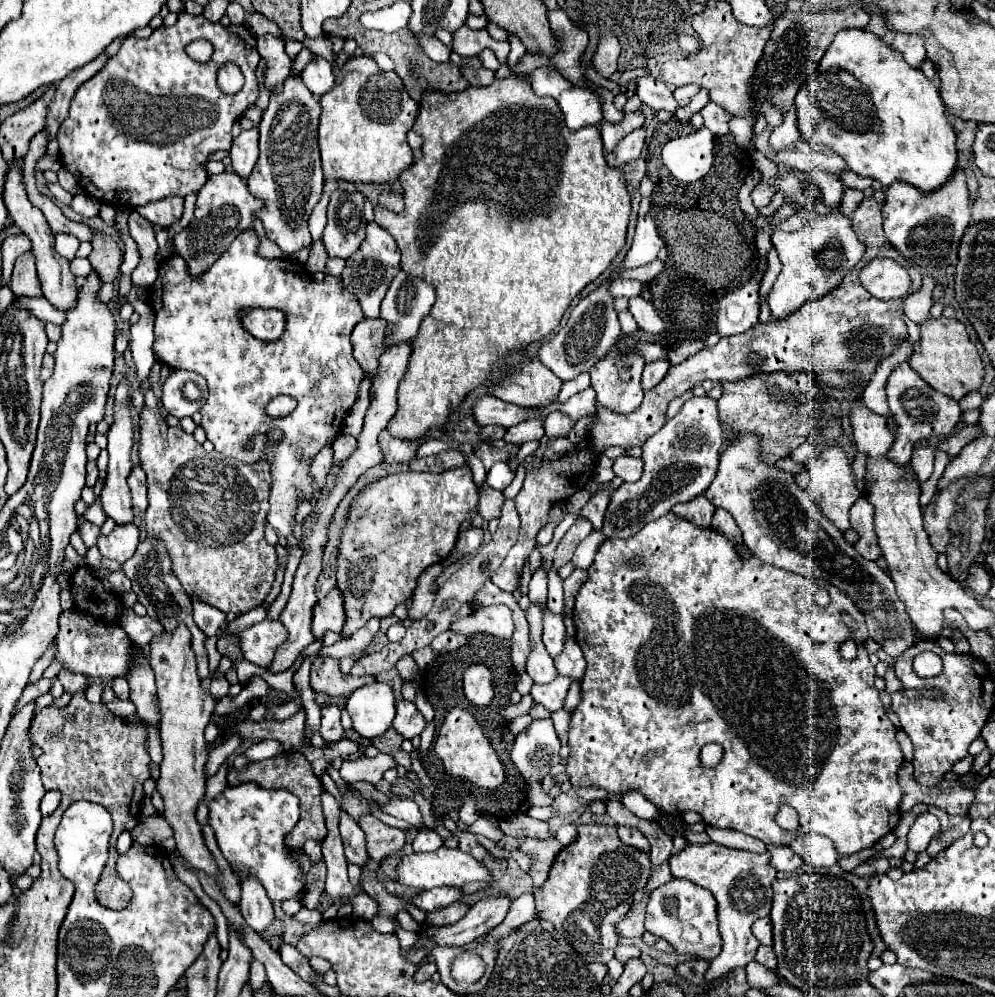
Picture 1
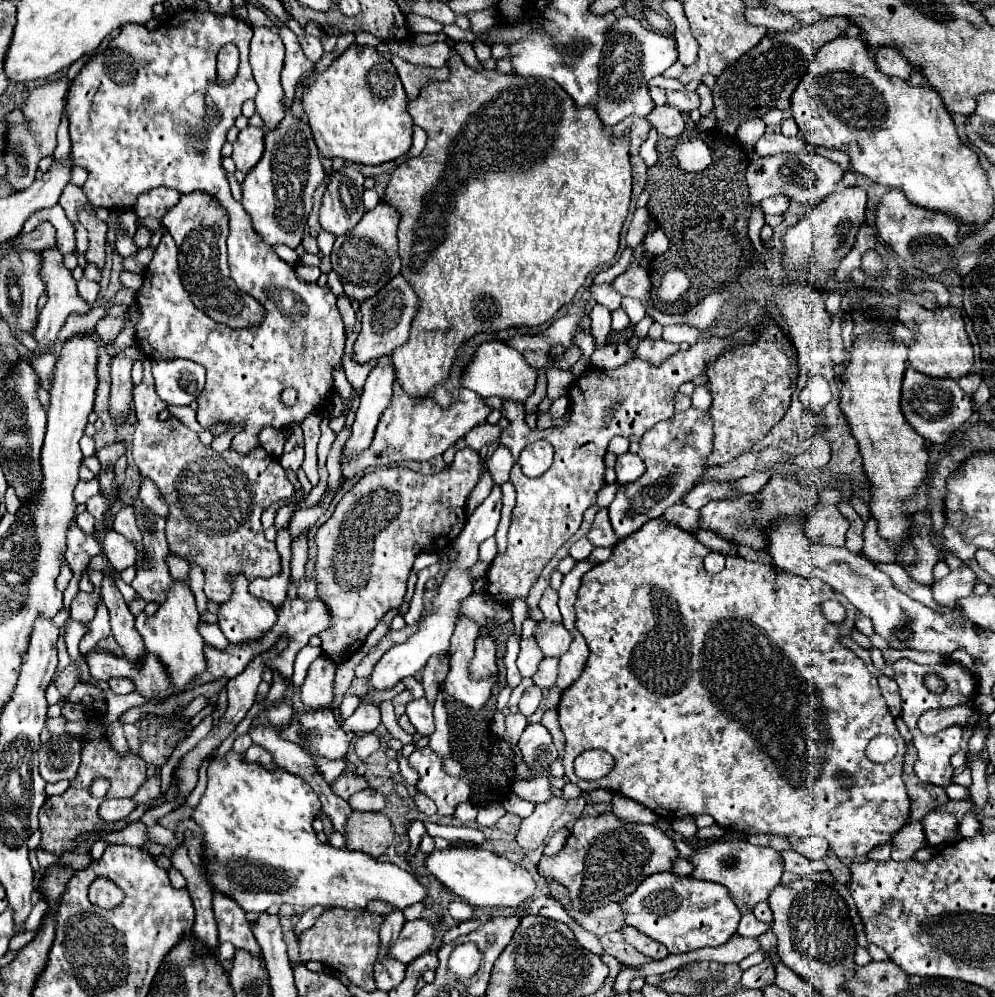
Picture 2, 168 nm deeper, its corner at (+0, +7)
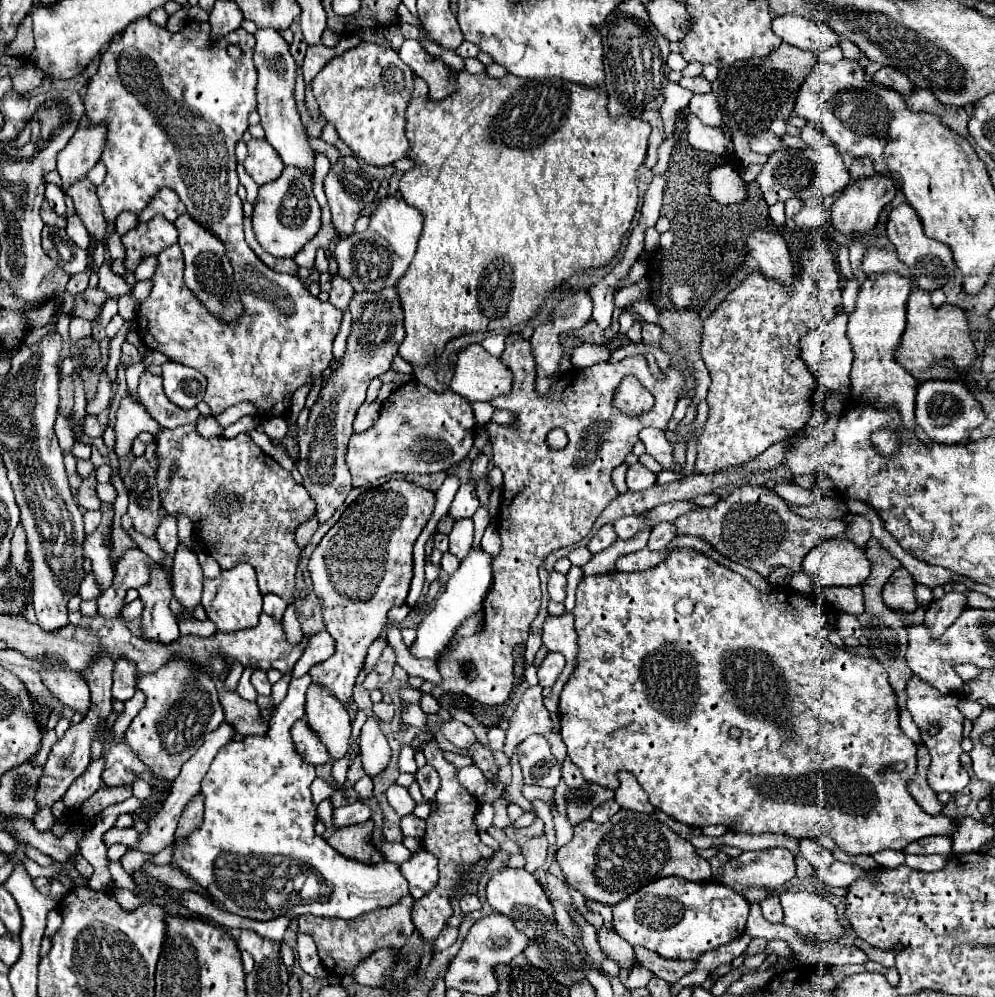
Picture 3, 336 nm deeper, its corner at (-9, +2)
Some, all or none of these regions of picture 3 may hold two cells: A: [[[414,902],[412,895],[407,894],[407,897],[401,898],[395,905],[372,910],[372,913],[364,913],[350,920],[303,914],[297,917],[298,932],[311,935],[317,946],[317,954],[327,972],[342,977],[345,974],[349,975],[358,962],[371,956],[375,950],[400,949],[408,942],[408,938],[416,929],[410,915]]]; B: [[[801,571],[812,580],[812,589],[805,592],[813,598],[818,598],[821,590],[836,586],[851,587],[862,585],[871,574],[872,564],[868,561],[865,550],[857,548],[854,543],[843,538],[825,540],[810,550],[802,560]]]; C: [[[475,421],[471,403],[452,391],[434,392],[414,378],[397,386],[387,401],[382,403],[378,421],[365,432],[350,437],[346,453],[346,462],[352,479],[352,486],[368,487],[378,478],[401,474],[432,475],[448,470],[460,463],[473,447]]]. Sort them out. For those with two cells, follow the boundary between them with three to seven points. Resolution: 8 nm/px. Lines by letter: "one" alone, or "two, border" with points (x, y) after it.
A: one
B: one
C: one

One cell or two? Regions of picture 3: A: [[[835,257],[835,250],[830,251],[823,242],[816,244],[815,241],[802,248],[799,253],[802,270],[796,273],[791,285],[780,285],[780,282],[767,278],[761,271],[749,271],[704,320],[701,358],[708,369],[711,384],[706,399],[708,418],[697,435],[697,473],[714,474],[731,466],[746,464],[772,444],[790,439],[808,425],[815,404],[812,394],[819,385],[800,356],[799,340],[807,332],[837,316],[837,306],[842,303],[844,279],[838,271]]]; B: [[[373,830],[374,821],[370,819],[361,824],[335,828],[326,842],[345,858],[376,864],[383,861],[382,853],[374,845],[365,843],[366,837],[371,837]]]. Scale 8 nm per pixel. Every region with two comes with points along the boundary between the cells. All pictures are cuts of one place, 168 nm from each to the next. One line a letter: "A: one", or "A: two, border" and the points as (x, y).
A: one
B: one

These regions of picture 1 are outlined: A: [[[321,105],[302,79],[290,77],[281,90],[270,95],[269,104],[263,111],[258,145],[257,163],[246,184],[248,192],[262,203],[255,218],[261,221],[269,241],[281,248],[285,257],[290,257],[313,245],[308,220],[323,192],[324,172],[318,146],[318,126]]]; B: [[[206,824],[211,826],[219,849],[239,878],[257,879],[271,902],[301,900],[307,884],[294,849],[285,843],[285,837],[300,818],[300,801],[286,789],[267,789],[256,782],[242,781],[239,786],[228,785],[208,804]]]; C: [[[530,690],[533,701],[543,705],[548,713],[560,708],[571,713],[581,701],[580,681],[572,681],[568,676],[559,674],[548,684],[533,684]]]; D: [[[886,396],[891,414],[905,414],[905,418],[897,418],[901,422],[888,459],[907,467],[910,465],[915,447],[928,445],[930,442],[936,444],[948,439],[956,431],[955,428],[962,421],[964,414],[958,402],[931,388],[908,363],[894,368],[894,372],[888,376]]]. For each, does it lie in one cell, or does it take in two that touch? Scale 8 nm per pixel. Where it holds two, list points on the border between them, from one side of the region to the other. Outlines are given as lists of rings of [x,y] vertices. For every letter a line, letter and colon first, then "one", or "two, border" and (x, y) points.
A: one
B: one
C: two, border (572, 681), (562, 701), (563, 707)
D: one

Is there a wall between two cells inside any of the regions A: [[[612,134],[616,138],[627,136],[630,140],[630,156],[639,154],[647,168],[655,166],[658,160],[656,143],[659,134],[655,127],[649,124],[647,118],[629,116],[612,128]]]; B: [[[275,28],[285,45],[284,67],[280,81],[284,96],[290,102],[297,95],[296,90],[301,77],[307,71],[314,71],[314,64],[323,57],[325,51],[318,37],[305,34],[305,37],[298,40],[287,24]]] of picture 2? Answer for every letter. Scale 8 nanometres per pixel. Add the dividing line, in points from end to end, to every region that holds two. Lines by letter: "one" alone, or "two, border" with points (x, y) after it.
A: two, border (652, 127), (648, 131), (646, 139), (638, 147), (638, 153)
B: two, border (299, 40), (298, 43), (302, 52), (314, 63)

